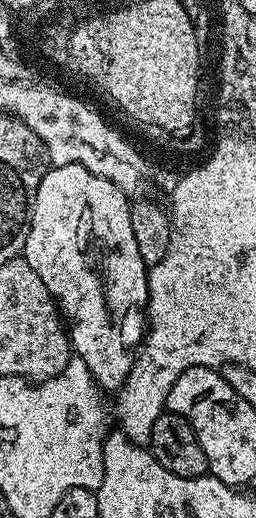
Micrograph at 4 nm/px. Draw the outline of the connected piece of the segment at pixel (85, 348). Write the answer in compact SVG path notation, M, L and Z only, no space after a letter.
M79 164L52 166L40 181L32 200L32 223L28 226L22 256L66 315L70 323L70 346L75 357L86 364L101 391L119 391L132 370L134 351L144 341L148 304L149 267L145 266L134 241L129 195L110 180L94 176L94 172Z

